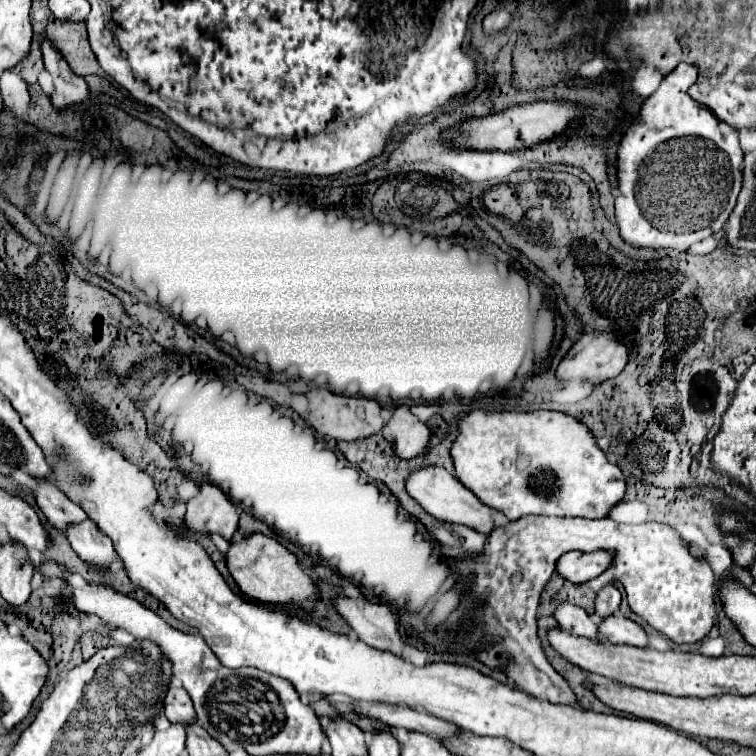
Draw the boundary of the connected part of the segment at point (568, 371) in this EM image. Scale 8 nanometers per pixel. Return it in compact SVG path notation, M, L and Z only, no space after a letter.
M587 332L585 336L579 338L579 342L571 348L571 352L563 358L563 362L557 368L557 376L563 380L573 380L573 378L587 378L593 384L599 384L607 378L615 378L629 362L629 344L621 342L611 332Z

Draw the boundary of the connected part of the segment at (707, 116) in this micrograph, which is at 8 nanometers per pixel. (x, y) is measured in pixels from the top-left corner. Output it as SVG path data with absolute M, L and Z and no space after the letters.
M685 62L677 64L677 68L671 70L671 72L663 78L663 82L661 82L661 86L657 88L657 92L651 94L651 96L645 100L639 118L637 118L635 124L627 130L627 134L623 136L623 140L621 140L621 144L619 144L619 174L617 174L617 178L619 178L619 182L617 182L619 194L617 194L617 198L615 198L615 218L617 218L617 226L619 226L619 230L621 230L623 240L629 242L629 244L633 244L633 246L655 246L655 248L687 250L691 244L701 242L703 238L707 238L707 236L713 234L711 224L713 224L713 222L717 220L717 216L727 208L731 192L735 192L737 186L741 188L741 180L743 180L743 150L741 150L741 146L739 146L739 132L737 132L733 126L729 126L729 124L721 122L721 120L717 120L717 118L713 116L713 112L709 112L709 108L705 108L703 104L695 102L695 100L687 94L687 88L697 82L697 76L699 76L699 68L697 68L695 64L685 64Z

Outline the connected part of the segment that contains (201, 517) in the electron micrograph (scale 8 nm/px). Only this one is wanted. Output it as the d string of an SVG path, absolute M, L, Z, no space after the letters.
M201 484L199 496L187 502L185 526L191 532L201 532L207 536L219 534L225 540L231 540L239 528L237 506L219 486Z

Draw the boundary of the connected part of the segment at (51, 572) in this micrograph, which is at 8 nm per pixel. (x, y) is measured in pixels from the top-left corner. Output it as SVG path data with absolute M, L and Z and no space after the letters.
M45 562L45 564L37 566L37 570L43 572L45 578L61 578L61 580L67 580L65 570L59 564L55 564L55 562Z

